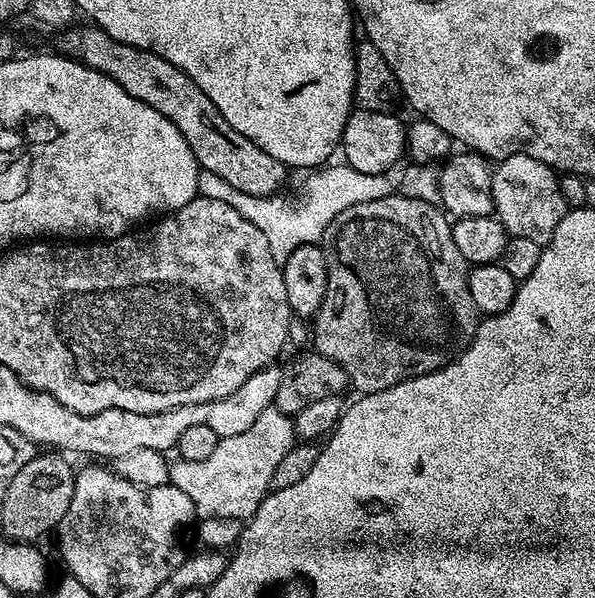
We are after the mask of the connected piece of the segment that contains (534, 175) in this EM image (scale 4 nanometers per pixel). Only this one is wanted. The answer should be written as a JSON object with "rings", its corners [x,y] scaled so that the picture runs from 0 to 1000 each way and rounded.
{"rings":[[[882,256],[857,259],[845,264],[827,286],[827,348],[832,361],[840,365],[850,386],[862,396],[897,400],[914,413],[926,405],[928,396],[939,385],[945,366],[955,361],[956,339],[941,318],[941,296],[936,284],[926,283],[918,273],[897,266]]]}

